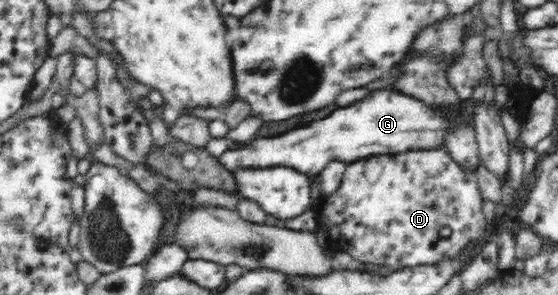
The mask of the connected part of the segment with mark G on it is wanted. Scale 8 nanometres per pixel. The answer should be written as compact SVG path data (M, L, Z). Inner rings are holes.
M383 88L366 96L362 102L334 110L328 118L316 120L308 128L282 132L278 138L258 138L244 146L230 148L217 161L233 174L291 168L312 180L321 180L322 184L322 174L331 162L349 165L374 155L398 155L414 148L434 149L443 142L448 126L440 112L432 112L424 103L392 88Z

